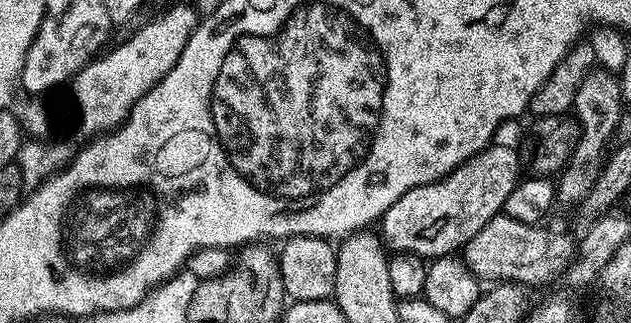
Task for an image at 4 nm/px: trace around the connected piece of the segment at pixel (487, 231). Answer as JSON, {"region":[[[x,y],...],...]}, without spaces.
{"region":[[[505,214],[494,216],[466,244],[464,249],[466,265],[482,282],[513,282],[533,289],[532,287],[538,288],[541,284],[550,284],[553,280],[561,281],[576,259],[576,240],[566,232],[557,232],[554,228],[546,227],[542,224],[516,222],[516,218]]]}

